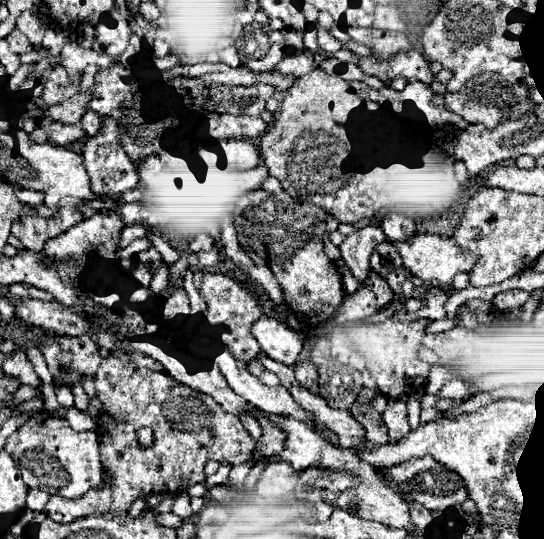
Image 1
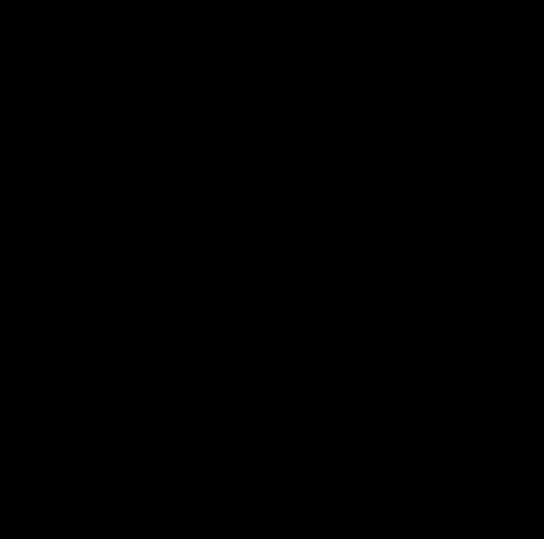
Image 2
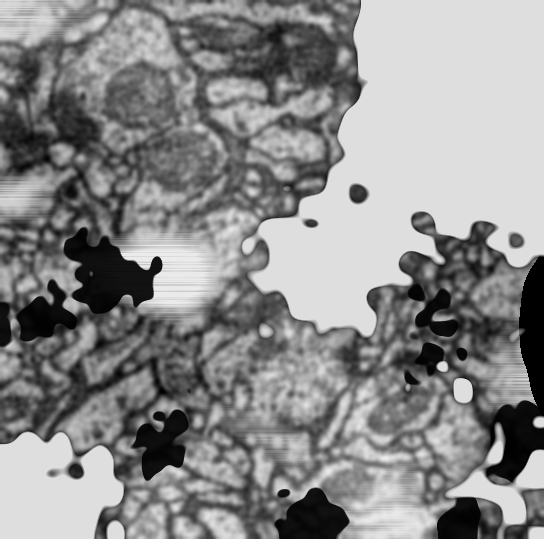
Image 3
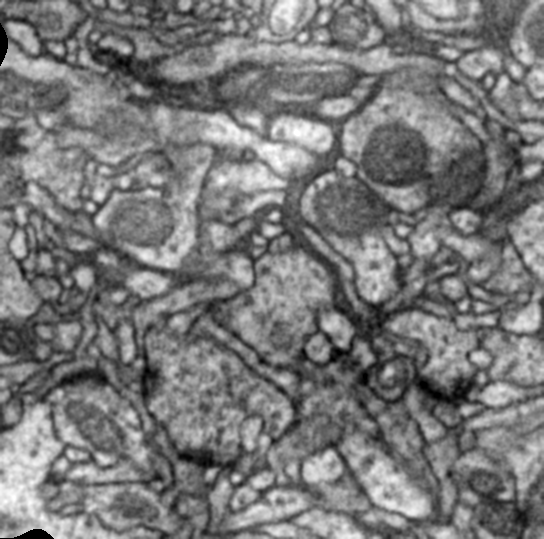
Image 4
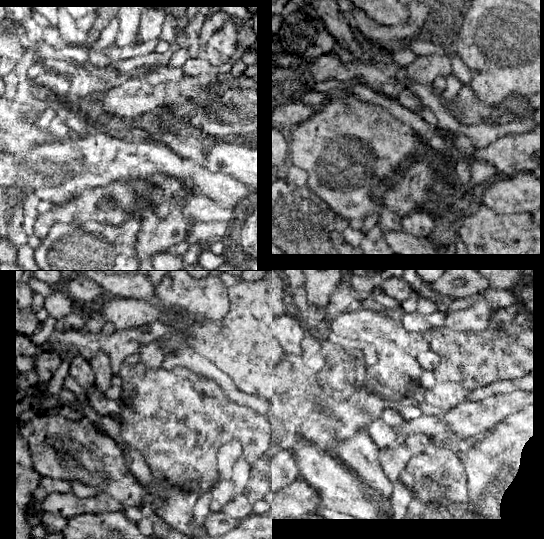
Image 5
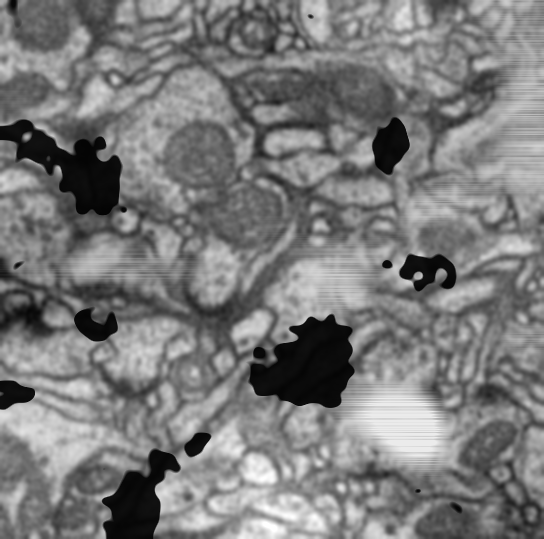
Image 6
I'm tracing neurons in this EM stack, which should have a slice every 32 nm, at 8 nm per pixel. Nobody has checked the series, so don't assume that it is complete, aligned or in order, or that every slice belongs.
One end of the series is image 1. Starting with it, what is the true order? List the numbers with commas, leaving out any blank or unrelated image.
1, 6, 3, 4, 5

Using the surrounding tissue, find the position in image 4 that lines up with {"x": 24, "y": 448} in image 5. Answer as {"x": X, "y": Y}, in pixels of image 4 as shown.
{"x": 47, "y": 417}

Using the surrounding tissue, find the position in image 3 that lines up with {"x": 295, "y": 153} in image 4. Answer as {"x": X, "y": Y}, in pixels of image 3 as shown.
{"x": 241, "y": 110}

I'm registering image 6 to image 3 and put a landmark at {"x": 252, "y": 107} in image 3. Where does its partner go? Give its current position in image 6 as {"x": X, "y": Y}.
{"x": 313, "y": 156}

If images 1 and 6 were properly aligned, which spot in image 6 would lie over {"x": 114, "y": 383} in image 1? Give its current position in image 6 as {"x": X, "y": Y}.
{"x": 416, "y": 362}

